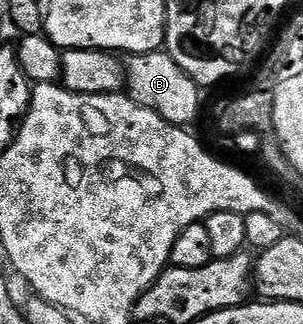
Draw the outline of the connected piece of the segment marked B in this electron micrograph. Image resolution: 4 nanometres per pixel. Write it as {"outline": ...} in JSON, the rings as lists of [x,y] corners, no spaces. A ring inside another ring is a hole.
{"outline":[[[162,49],[154,50],[148,54],[130,55],[125,62],[125,86],[130,97],[134,98],[137,105],[157,112],[157,116],[161,116],[169,124],[187,128],[192,125],[190,122],[195,122],[199,118],[199,94],[201,94],[201,88],[179,67],[177,60],[173,60],[171,55]]]}

